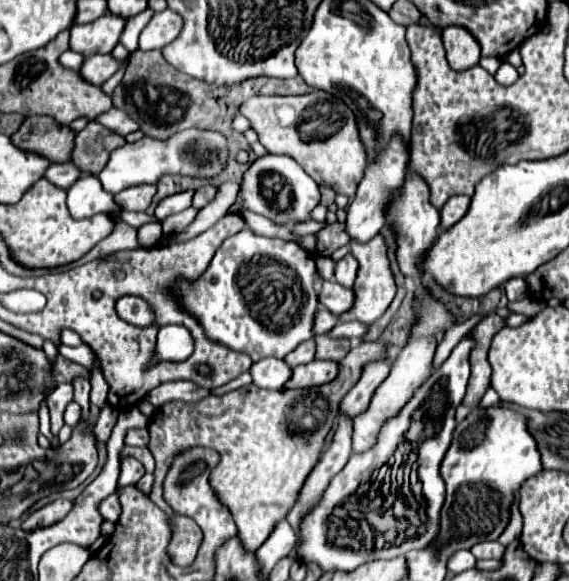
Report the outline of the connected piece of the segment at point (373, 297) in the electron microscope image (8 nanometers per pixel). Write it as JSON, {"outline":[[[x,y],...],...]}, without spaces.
{"outline":[[[377,234],[373,240],[369,240],[369,244],[359,244],[357,240],[351,240],[351,254],[359,262],[357,280],[355,280],[355,286],[353,286],[353,290],[357,292],[357,304],[353,306],[353,310],[341,314],[339,320],[341,322],[359,320],[363,324],[373,324],[377,318],[381,318],[385,314],[385,310],[389,308],[389,304],[395,296],[395,280],[393,280],[393,272],[389,268],[385,238],[381,234]]]}

